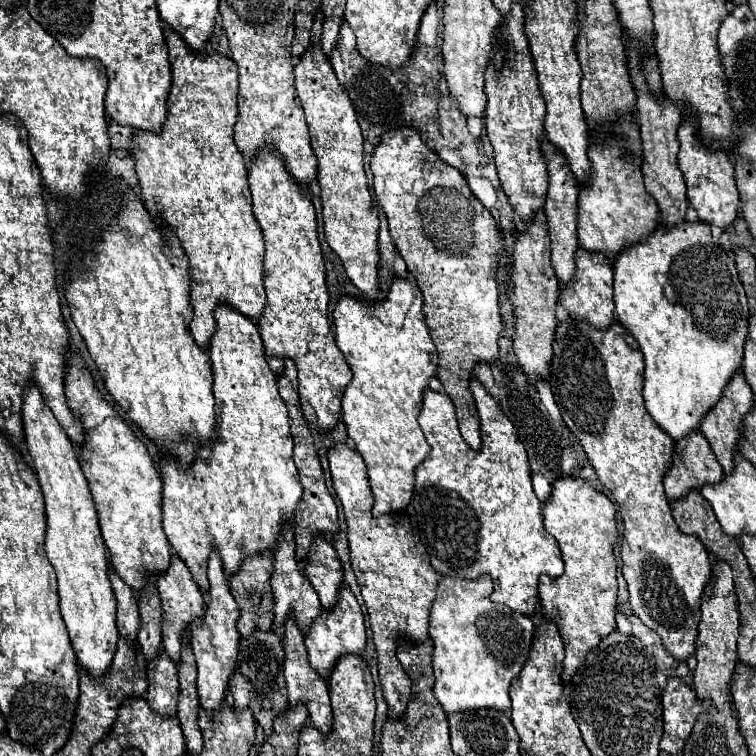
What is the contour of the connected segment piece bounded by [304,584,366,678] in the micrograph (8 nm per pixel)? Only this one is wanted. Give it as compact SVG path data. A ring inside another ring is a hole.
M346 584L340 586L336 606L332 610L324 610L318 618L312 620L308 632L304 634L304 644L306 644L312 668L324 678L328 678L328 674L332 672L336 660L342 654L362 654L364 652L364 646L366 646L364 616L362 616L360 604L356 602L354 594L350 592L350 588Z

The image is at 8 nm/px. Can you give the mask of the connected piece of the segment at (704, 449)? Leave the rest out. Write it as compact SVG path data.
M696 428L690 436L674 444L672 466L664 474L664 490L670 500L686 496L690 490L700 490L704 484L718 484L724 476L706 436Z

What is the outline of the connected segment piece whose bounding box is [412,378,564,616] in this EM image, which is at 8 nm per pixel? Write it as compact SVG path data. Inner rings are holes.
M470 378L470 390L476 396L476 406L480 410L480 450L468 448L468 444L462 440L454 416L454 406L448 394L434 392L430 388L424 390L420 428L426 436L426 442L430 444L430 454L414 472L416 482L412 496L412 508L420 528L420 540L426 546L426 552L436 572L468 580L474 580L482 574L490 574L494 582L494 594L490 598L494 602L506 604L524 616L534 616L534 612L538 610L538 576L562 576L564 562L560 556L558 542L542 526L542 504L532 490L526 450L518 438L514 424L506 418L506 414L500 410L496 400L488 394L488 390L480 384L478 378Z

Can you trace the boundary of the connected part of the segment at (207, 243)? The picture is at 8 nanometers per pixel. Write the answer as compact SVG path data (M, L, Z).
M168 24L162 26L164 28L164 36L166 36L166 44L168 44L168 52L170 52L170 64L172 64L172 88L168 94L168 114L166 114L166 122L162 124L162 130L158 134L152 132L134 132L132 134L132 156L136 160L136 176L138 176L138 184L140 184L140 196L144 202L162 202L166 206L166 214L154 214L154 216L162 216L162 218L170 218L170 222L166 222L168 226L172 226L182 242L182 248L188 256L188 276L190 276L190 298L192 298L192 322L190 322L190 330L192 336L196 340L196 344L200 348L208 348L208 340L216 330L216 322L214 322L214 306L218 304L230 304L234 310L246 314L250 320L258 322L258 318L264 312L264 304L266 304L266 294L264 294L264 282L262 282L262 262L264 262L264 240L262 240L262 230L252 214L252 196L248 190L248 178L246 178L246 164L244 164L244 156L242 152L238 152L236 144L234 144L234 124L236 124L236 96L238 96L238 68L236 64L228 58L222 56L218 52L206 54L206 52L194 52L188 48L188 44L182 40L182 36L178 36L178 32L174 32Z

